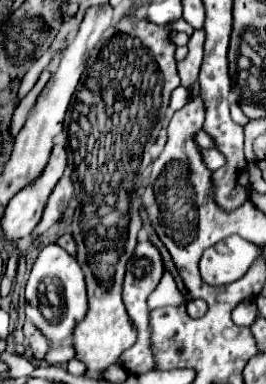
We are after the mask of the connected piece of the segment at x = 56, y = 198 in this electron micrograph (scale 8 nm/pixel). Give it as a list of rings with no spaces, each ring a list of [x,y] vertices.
[[[63,175],[59,179],[59,183],[55,185],[55,189],[53,189],[49,201],[47,201],[47,207],[43,211],[43,217],[41,217],[41,221],[39,221],[39,225],[35,227],[33,233],[43,233],[51,225],[55,225],[61,219],[71,195],[73,195],[73,181],[71,181],[69,175]]]

